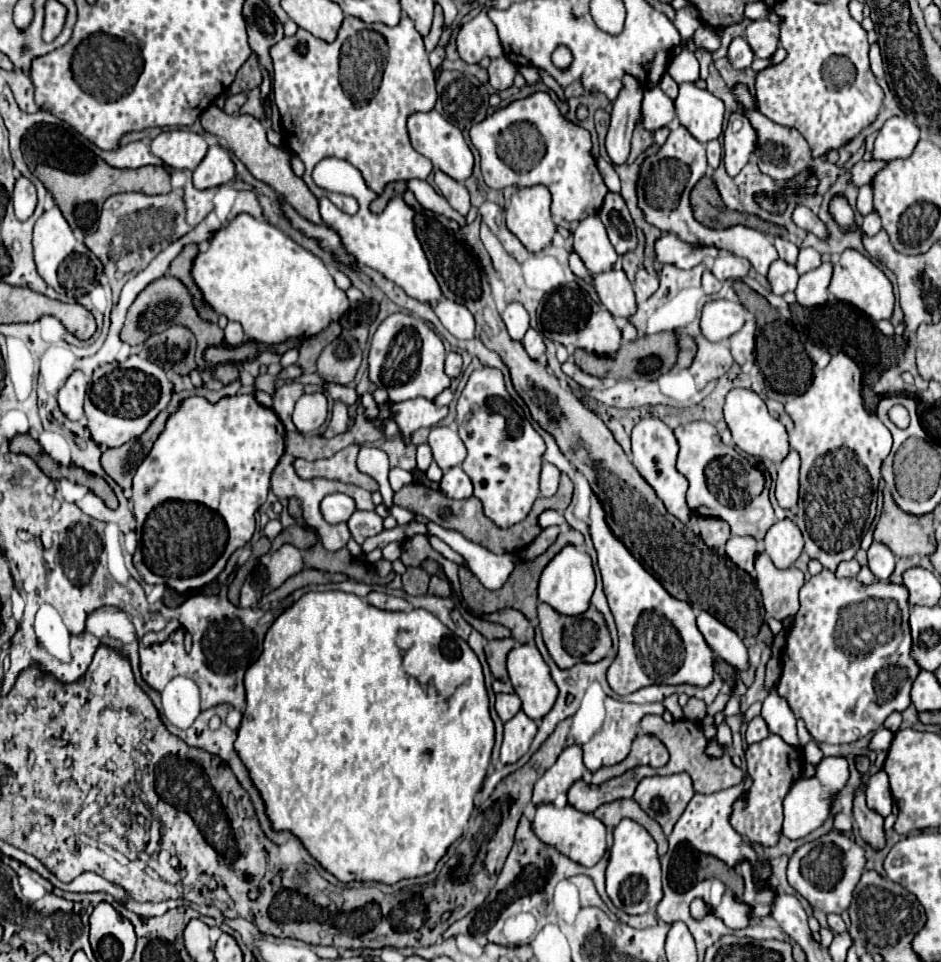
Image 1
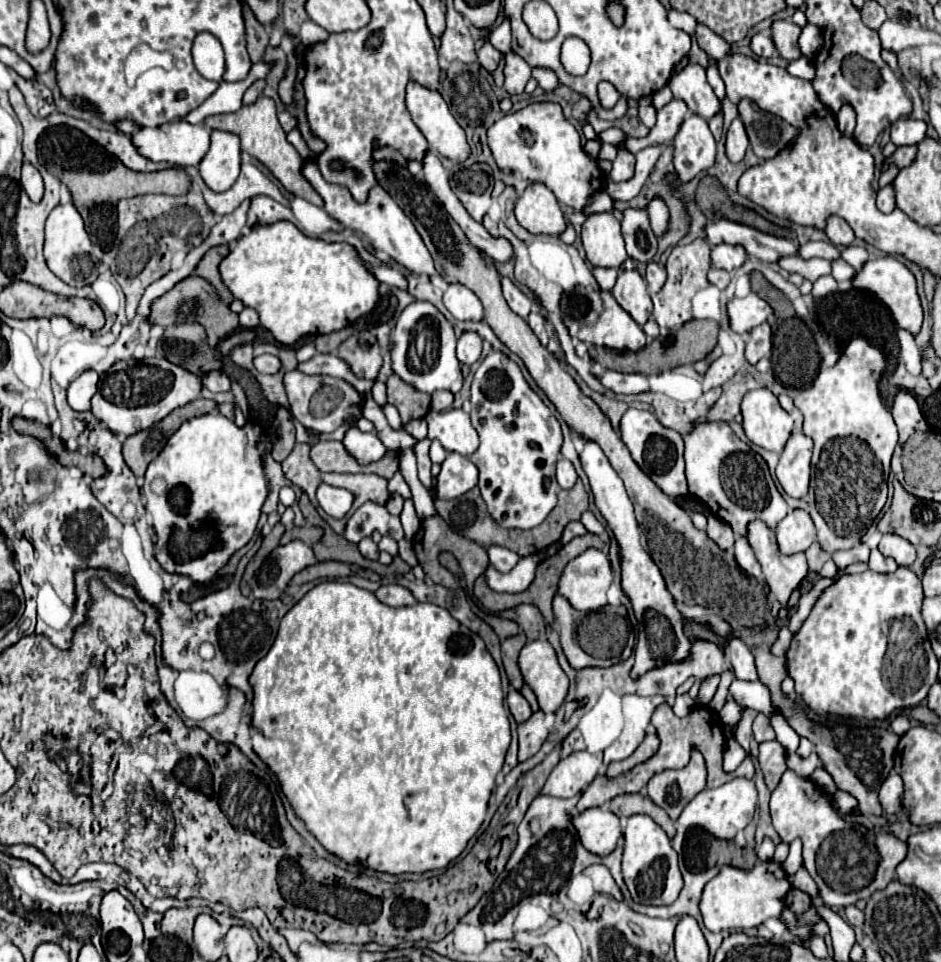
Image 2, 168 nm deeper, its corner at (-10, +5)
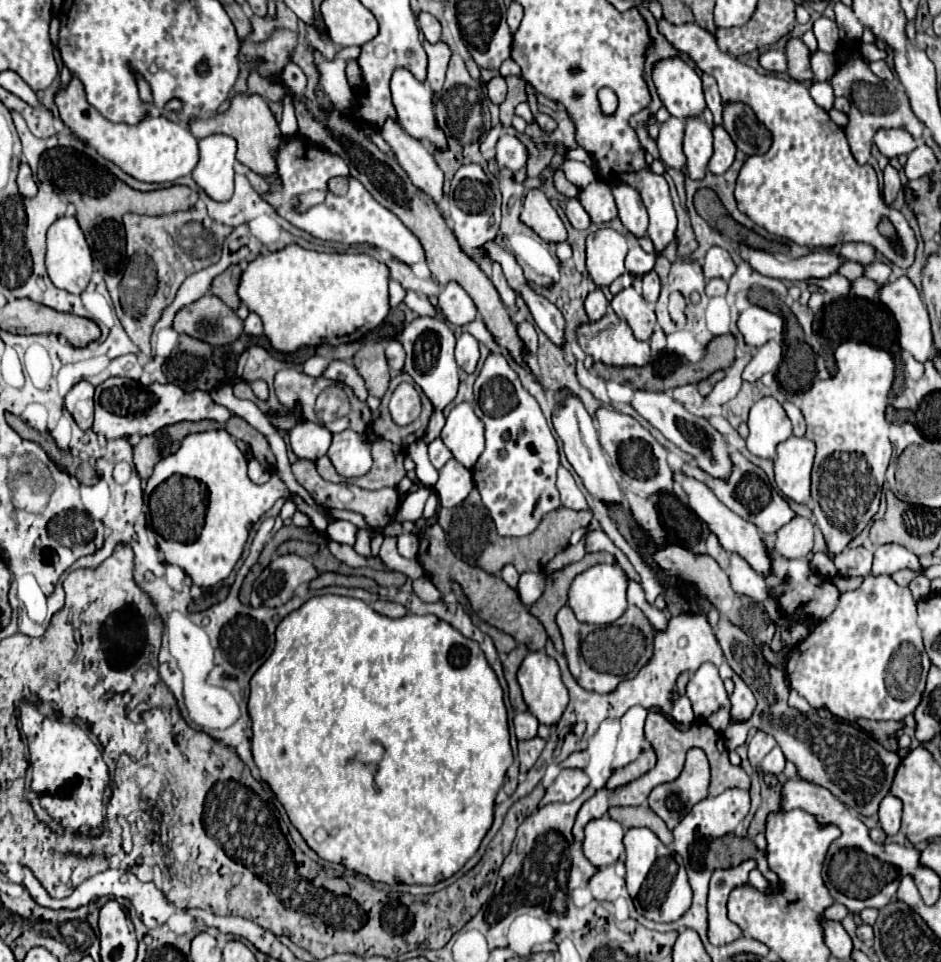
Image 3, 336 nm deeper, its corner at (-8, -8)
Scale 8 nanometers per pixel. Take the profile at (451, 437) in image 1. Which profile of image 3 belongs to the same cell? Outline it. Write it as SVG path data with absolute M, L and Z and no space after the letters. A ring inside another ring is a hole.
M459 403L451 409L441 439L451 449L453 457L471 469L485 449L483 421L475 415L469 403Z

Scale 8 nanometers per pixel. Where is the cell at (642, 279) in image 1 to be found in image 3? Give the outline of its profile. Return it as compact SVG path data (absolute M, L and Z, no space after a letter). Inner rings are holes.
M655 271L647 273L643 277L643 297L647 303L655 303L657 297L659 297L659 291L661 291L661 283L659 283L659 277Z

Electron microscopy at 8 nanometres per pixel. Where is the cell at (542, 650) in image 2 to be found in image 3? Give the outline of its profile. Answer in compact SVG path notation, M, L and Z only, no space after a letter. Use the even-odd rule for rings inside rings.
M537 651L537 653L529 653L521 667L519 667L519 673L517 673L517 679L519 679L519 685L523 689L523 699L529 707L529 711L539 719L539 723L543 725L555 725L567 703L569 703L569 693L567 693L567 687L563 685L561 681L561 673L559 673L559 665L555 659L551 659L547 653L543 651Z

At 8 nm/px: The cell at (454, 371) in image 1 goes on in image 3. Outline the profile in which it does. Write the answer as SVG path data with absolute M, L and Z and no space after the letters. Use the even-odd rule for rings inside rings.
M461 333L461 337L457 339L457 347L455 347L455 359L457 359L457 365L465 373L475 371L477 361L479 361L479 343L473 335Z

